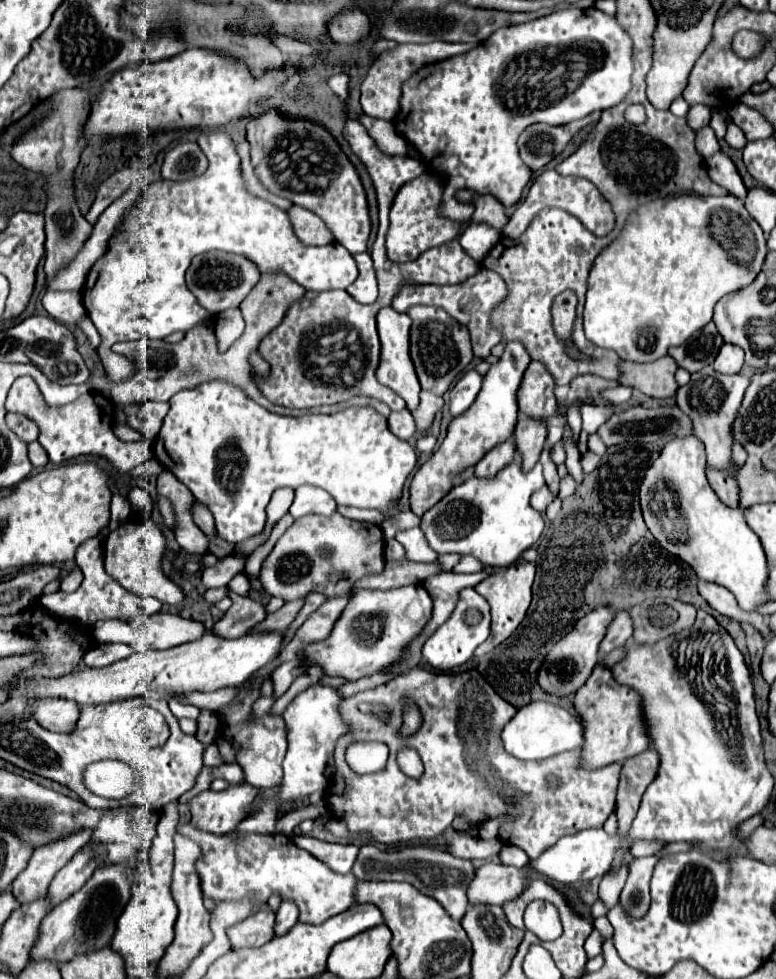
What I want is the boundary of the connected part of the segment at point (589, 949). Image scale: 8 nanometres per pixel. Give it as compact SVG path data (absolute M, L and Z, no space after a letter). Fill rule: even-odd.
M593 929L593 931L591 931L591 935L589 935L589 937L587 937L587 941L585 941L585 953L587 953L587 957L591 959L591 957L599 955L599 953L601 953L601 945L603 945L601 935L597 935L597 933L595 933L595 929Z

